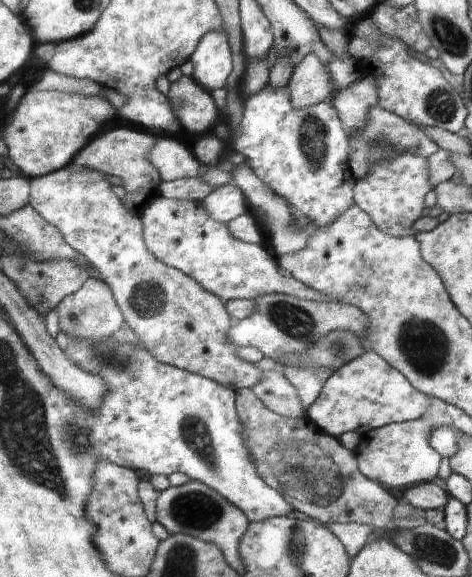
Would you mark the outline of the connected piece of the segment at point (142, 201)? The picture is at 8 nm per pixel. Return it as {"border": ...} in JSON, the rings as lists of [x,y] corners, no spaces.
{"border":[[[111,128],[107,132],[101,133],[101,138],[93,138],[72,159],[74,164],[100,171],[103,174],[117,176],[123,181],[123,188],[126,190],[125,208],[144,213],[147,206],[152,205],[157,198],[161,198],[161,176],[157,166],[152,162],[152,155],[149,154],[157,144],[156,136],[151,136],[149,132],[141,130],[131,130],[131,128]]]}

